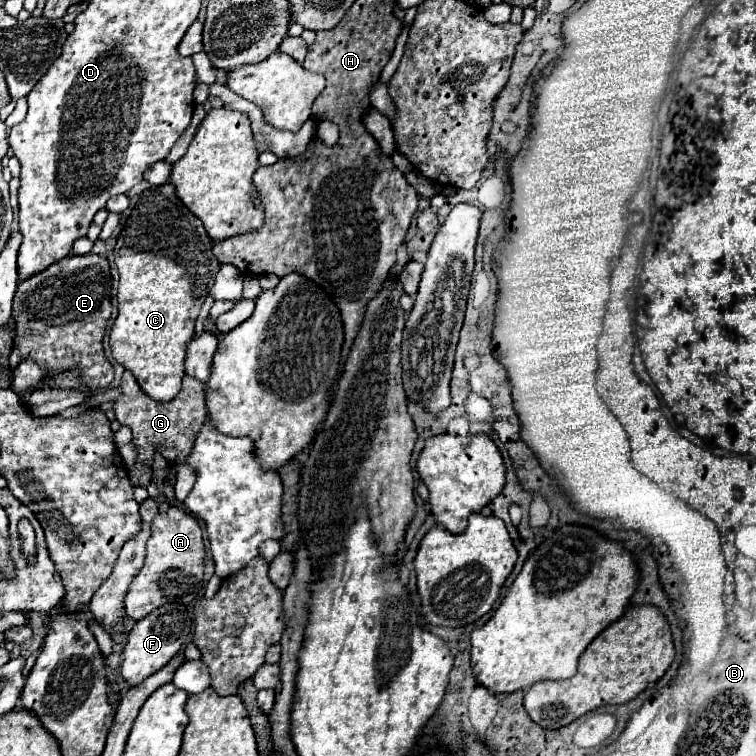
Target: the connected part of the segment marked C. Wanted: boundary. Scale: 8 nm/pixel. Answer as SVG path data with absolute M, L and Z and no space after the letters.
M172 183L150 187L146 193L132 197L130 215L126 217L114 247L114 263L120 273L120 285L118 317L110 331L110 349L114 359L136 377L140 389L158 403L172 401L180 391L180 381L184 377L184 351L188 339L194 335L198 311L218 273L218 263L210 247L212 241L202 221L184 207Z

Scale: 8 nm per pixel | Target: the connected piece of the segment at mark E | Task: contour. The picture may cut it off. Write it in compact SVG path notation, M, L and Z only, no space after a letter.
M88 253L82 257L70 255L54 263L40 275L18 283L12 307L16 323L16 345L10 355L14 367L20 359L32 357L56 373L80 369L82 379L92 389L108 389L114 379L114 369L104 355L102 337L110 319L110 265L106 257Z

